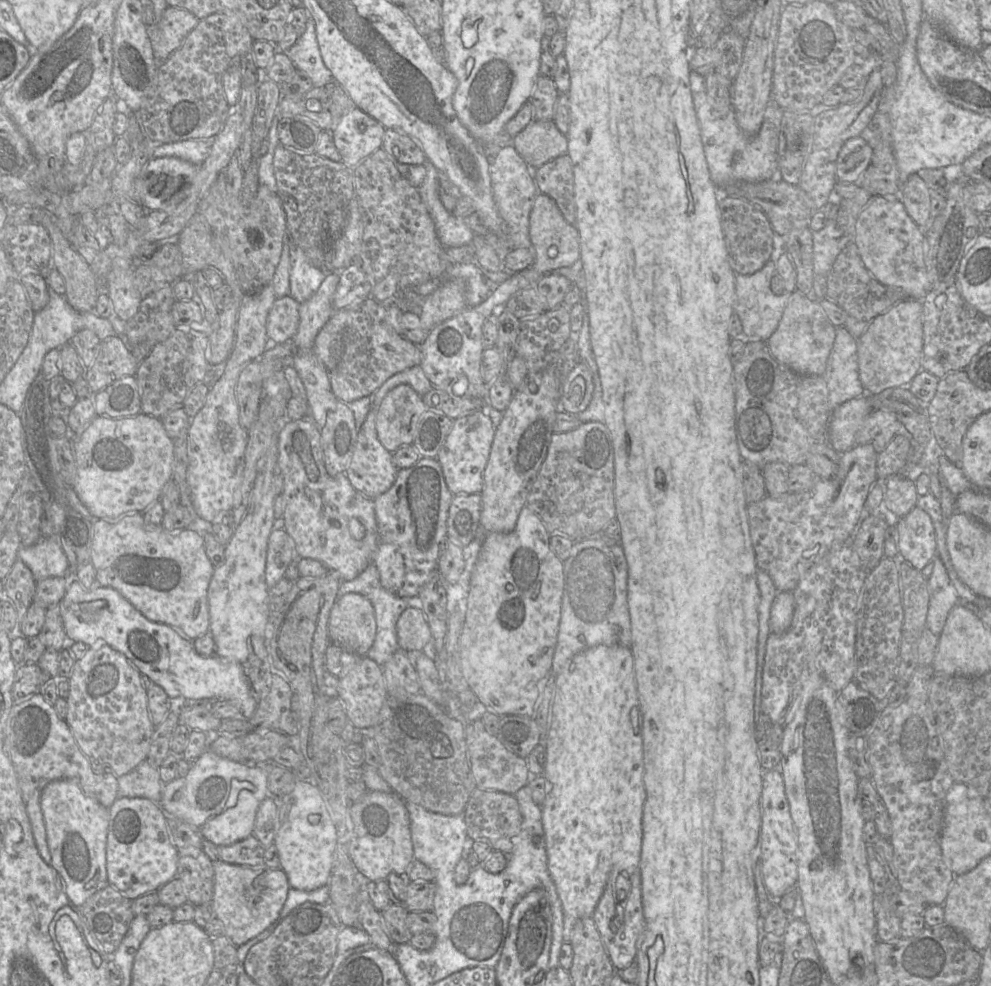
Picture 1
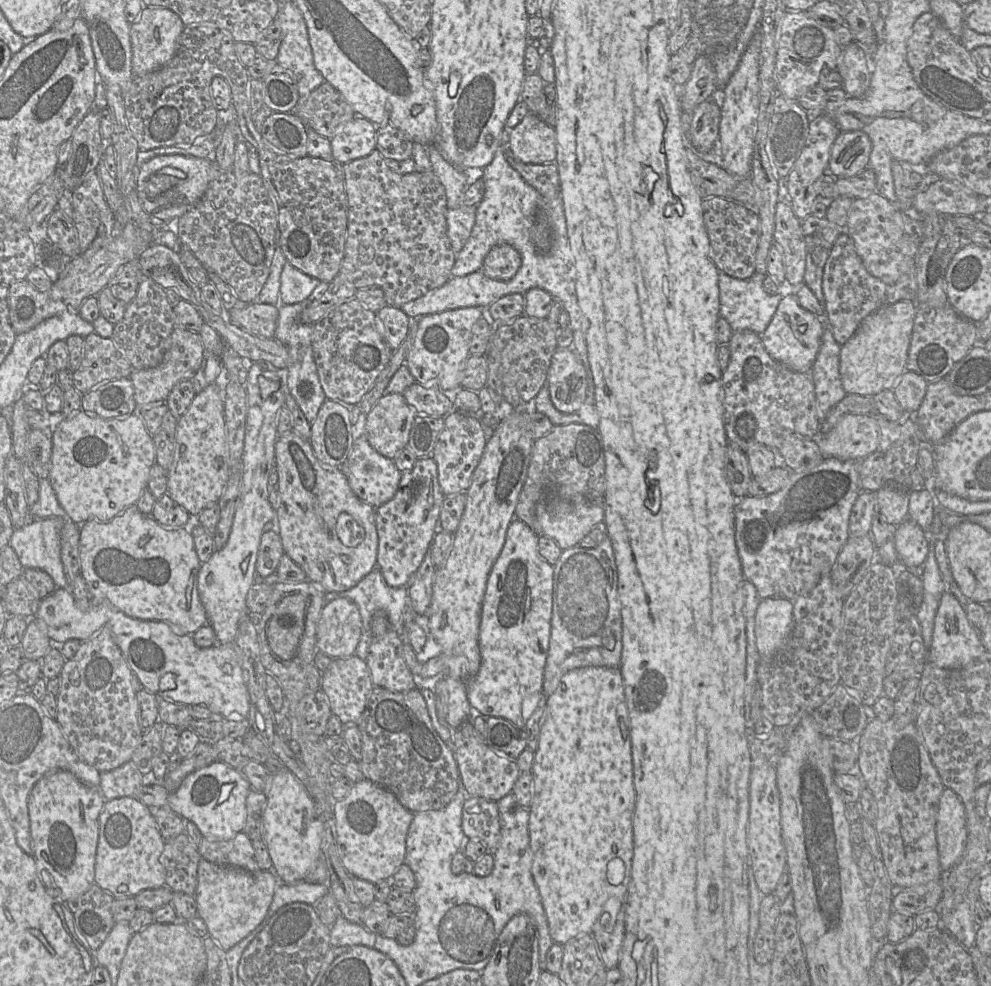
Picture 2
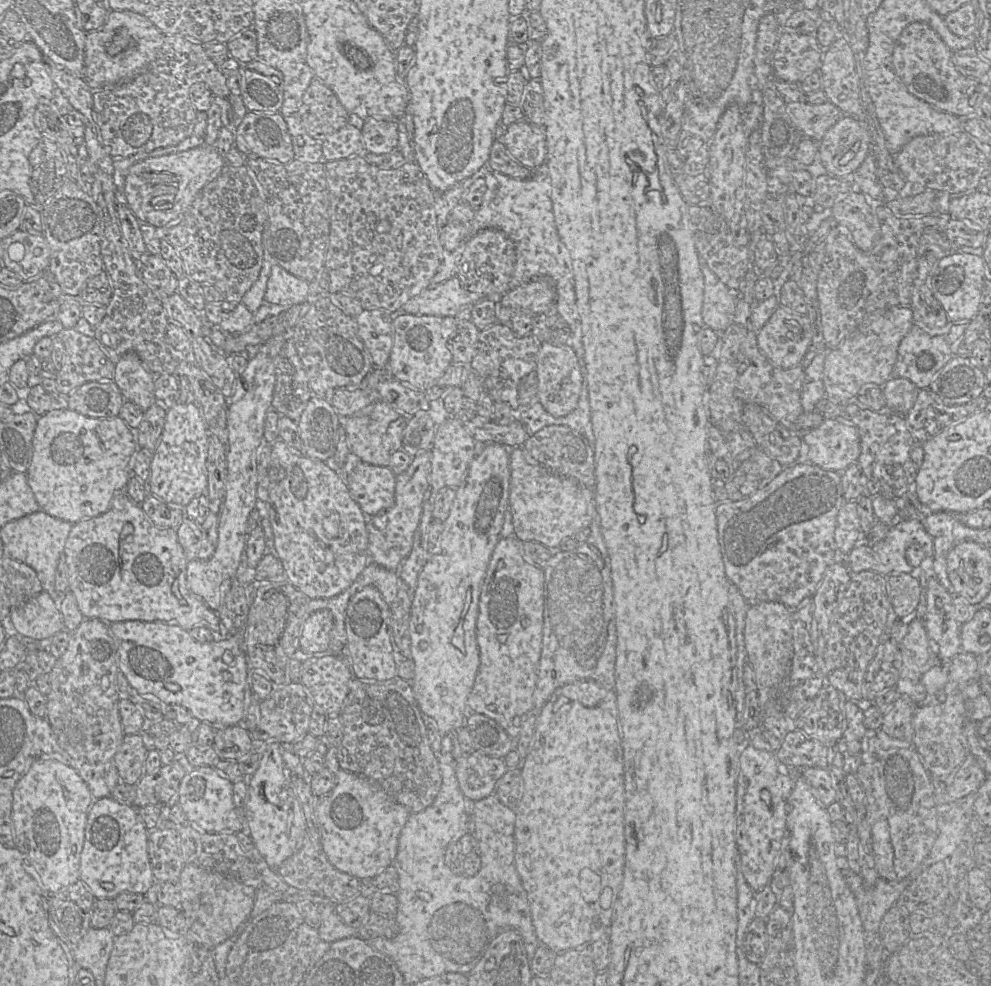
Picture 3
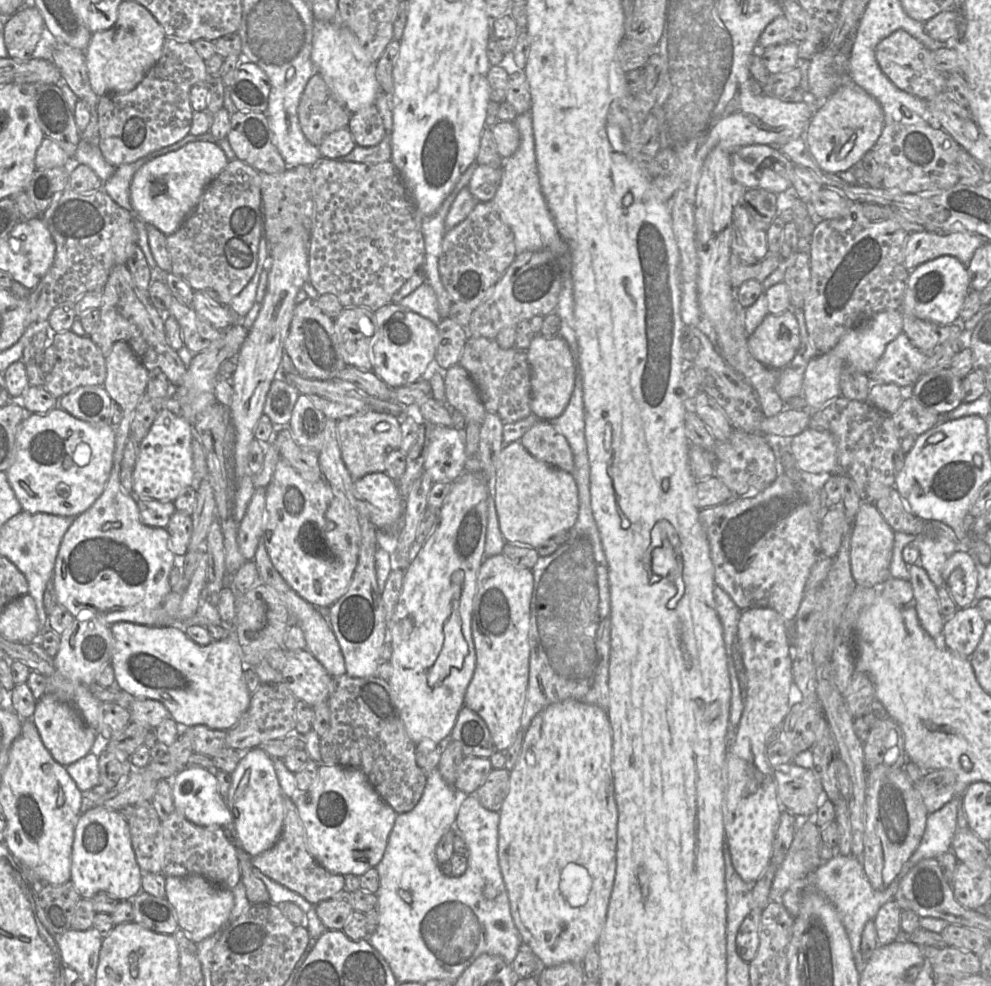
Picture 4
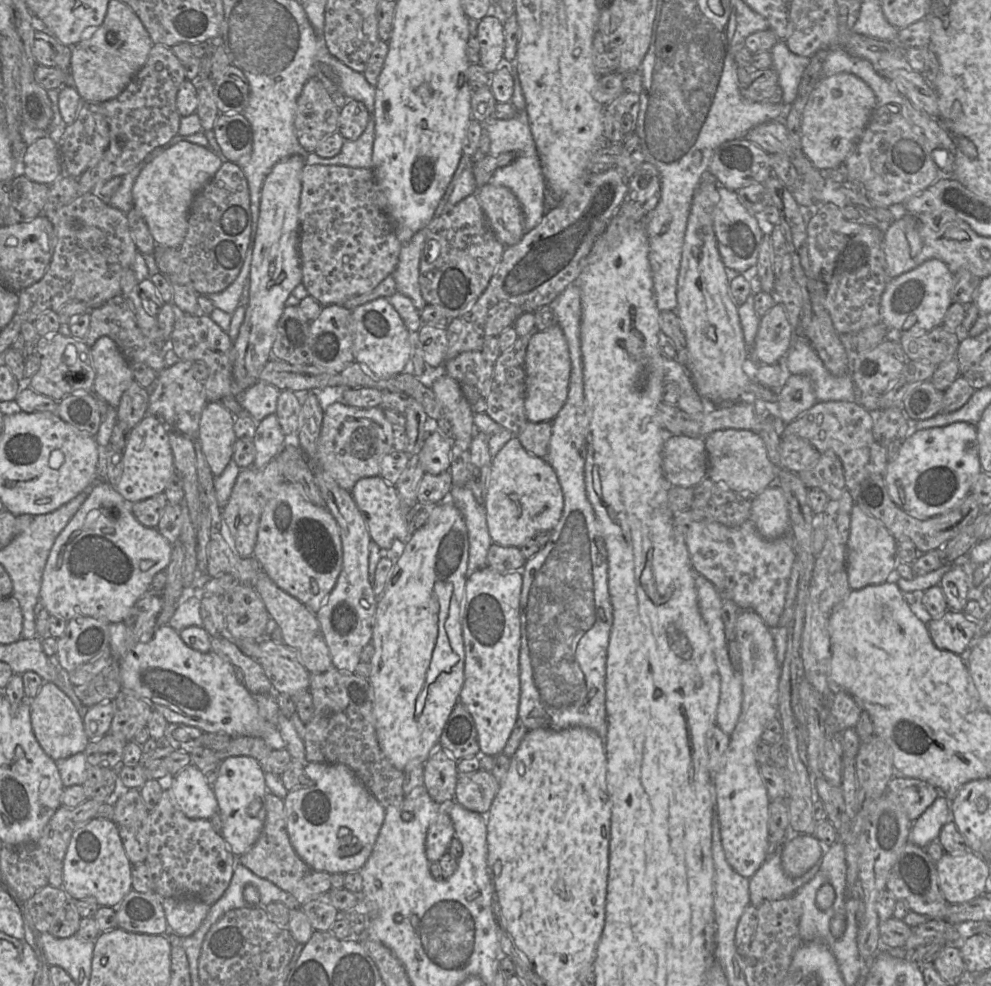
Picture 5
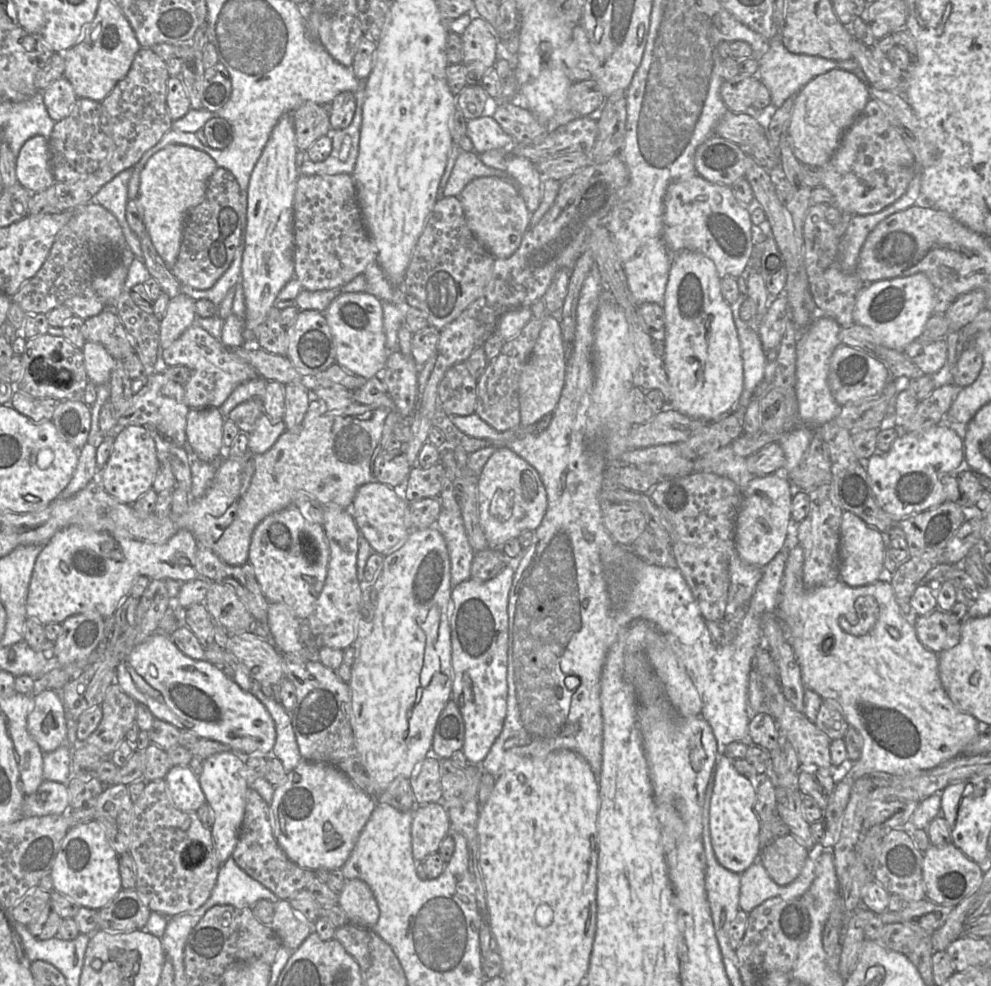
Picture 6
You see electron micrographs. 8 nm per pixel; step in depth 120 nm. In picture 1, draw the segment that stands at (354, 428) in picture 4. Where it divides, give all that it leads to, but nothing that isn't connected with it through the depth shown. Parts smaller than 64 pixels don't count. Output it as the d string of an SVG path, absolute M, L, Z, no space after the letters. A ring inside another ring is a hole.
M400 385L383 399L376 416L377 436L382 446L394 453L403 446L413 445L416 429L422 415L428 411L422 397L410 386Z

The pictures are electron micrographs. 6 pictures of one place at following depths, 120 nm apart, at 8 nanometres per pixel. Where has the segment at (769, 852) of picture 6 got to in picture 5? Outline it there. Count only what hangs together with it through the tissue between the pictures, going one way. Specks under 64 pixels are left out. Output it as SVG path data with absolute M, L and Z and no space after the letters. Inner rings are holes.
M797 835L782 850L781 865L784 873L791 878L801 877L821 860L826 847L815 835Z

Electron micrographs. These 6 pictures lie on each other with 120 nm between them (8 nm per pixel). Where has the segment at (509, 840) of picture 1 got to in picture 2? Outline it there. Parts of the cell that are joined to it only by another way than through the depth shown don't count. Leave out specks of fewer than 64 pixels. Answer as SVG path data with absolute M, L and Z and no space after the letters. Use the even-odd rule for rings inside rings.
M469 797L463 807L462 828L468 838L484 843L489 851L495 850L501 839L497 803L482 797Z

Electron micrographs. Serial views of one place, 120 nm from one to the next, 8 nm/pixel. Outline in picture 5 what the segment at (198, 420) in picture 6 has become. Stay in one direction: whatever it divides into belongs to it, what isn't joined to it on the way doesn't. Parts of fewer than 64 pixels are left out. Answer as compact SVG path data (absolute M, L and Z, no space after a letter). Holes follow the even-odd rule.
M208 402L202 410L198 438L215 477L221 475L233 459L233 446L237 440L234 421L235 416L220 402Z

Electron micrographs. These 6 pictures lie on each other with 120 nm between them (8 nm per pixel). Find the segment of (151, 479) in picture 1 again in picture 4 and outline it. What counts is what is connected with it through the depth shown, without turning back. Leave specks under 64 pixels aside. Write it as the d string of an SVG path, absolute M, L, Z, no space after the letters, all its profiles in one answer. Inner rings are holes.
M61 408L32 414L24 419L16 434L16 459L5 472L24 512L77 517L88 510L103 493L113 466L115 431L111 424L93 426Z

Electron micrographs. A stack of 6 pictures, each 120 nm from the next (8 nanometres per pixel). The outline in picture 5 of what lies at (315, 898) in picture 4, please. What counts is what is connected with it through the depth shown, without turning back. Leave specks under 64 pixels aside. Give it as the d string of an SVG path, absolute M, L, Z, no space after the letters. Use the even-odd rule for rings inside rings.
M268 792L265 796L265 805L266 818L262 832L248 852L237 856L239 862L255 875L293 895L301 905L328 893L332 888L330 874L311 868L297 855L290 843L286 829L284 800Z

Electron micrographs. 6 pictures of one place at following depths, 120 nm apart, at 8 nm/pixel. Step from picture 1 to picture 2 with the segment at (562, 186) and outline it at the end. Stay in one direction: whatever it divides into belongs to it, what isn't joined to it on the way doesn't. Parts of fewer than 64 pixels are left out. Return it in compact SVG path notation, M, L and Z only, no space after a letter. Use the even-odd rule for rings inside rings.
M505 149L507 160L520 176L545 200L555 200L561 198L560 180L558 168L555 162L543 164L526 164L517 160L509 151Z

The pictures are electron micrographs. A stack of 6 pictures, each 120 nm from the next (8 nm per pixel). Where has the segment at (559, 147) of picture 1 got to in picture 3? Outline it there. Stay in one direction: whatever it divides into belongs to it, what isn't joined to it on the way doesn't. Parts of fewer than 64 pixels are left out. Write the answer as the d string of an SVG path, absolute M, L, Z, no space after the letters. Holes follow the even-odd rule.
M526 119L507 126L503 142L511 156L527 167L546 161L547 143L543 130Z

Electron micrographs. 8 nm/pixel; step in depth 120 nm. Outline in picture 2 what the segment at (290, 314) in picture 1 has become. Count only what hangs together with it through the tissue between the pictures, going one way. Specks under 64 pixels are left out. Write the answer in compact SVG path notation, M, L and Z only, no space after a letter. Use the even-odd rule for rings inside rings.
M251 302L229 310L230 320L244 330L264 338L275 338L279 309L276 305Z

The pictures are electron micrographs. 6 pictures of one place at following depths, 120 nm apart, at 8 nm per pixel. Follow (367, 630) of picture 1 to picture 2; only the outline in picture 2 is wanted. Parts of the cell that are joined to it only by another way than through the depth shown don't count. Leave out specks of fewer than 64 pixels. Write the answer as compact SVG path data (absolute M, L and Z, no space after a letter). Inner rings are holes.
M345 597L326 603L316 629L318 652L331 658L347 658L355 654L362 633L357 605Z

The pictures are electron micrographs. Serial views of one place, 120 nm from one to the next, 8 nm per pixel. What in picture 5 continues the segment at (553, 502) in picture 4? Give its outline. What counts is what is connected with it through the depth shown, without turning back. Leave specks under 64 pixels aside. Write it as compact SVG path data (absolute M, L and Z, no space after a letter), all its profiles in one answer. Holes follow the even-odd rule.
M517 437L510 439L492 459L481 504L493 544L518 548L538 532L551 531L561 517L563 502L562 490L551 465L526 451Z

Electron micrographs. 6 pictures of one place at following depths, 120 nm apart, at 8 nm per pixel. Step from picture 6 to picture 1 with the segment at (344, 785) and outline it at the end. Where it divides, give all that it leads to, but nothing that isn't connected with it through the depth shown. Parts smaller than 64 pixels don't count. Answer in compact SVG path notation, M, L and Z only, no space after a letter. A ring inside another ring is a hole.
M368 791L350 808L353 836L348 854L358 871L370 881L385 880L390 874L405 875L414 860L409 813L394 792Z

